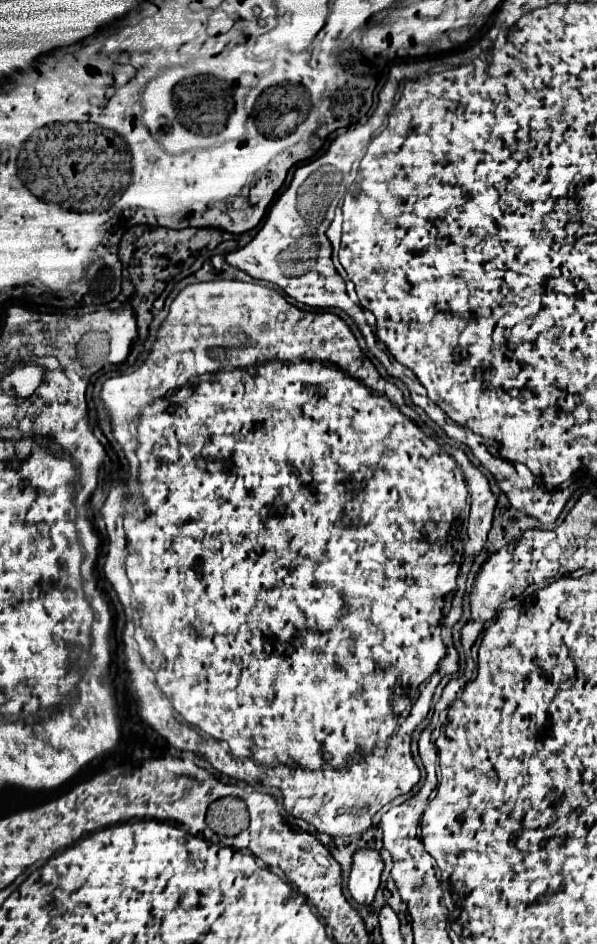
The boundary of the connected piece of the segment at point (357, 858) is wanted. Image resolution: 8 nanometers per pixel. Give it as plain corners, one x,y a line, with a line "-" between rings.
358,850
354,854
348,890
358,904
370,904
374,900
382,868
384,864
376,850

